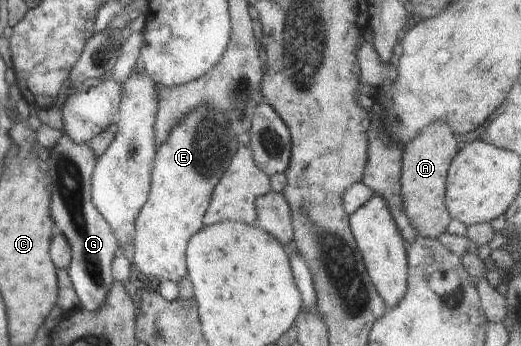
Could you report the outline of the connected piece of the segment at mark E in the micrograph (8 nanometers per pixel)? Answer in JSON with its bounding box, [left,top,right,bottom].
[132,105,239,283]

